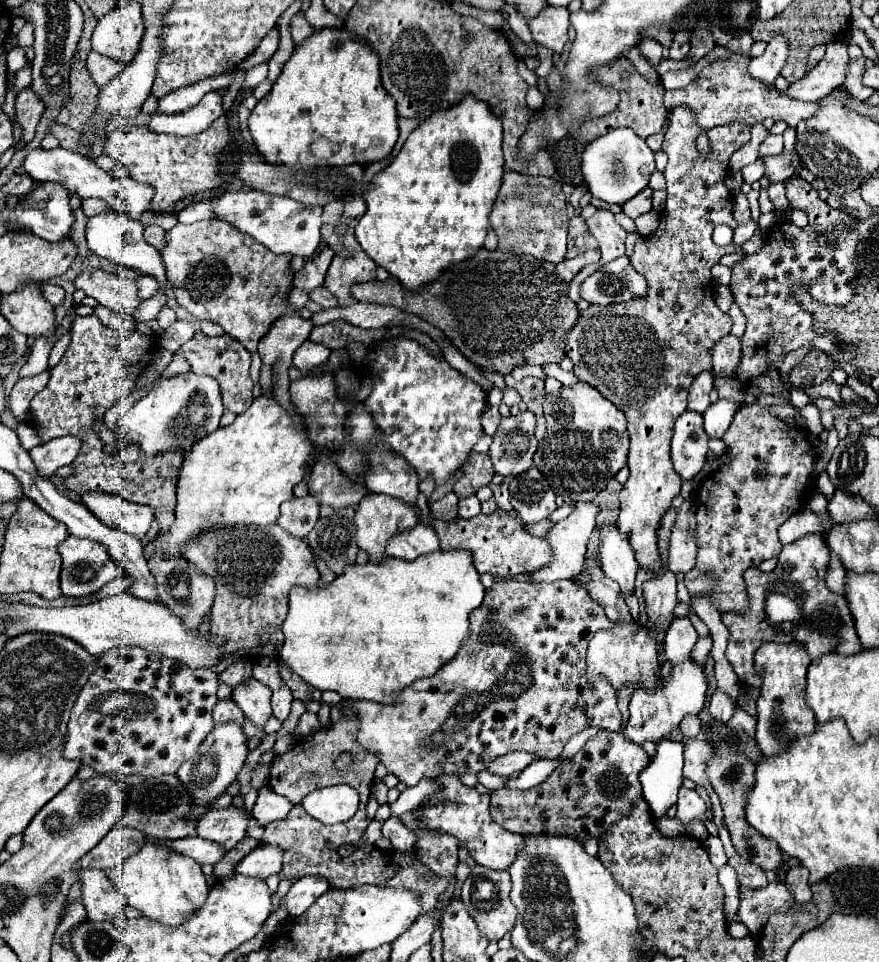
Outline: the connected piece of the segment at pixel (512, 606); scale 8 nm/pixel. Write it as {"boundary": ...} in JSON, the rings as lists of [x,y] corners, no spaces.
{"boundary":[[[515,579],[497,581],[497,585],[485,593],[481,607],[477,607],[471,613],[471,637],[465,645],[461,645],[461,653],[457,657],[453,657],[453,661],[445,663],[433,677],[415,681],[413,687],[405,689],[405,693],[401,693],[401,697],[397,697],[397,705],[381,705],[375,701],[349,701],[359,711],[359,719],[361,719],[357,741],[363,747],[367,747],[369,751],[381,755],[379,759],[387,767],[387,771],[397,775],[397,779],[403,781],[405,785],[413,787],[423,777],[435,779],[439,775],[477,773],[477,771],[485,769],[485,765],[491,759],[513,753],[513,751],[527,751],[527,753],[535,753],[541,759],[555,759],[563,751],[565,741],[569,741],[569,737],[583,731],[585,727],[619,731],[621,717],[619,717],[619,709],[617,709],[617,701],[615,701],[615,689],[603,677],[597,677],[597,681],[589,683],[589,679],[585,675],[587,673],[585,653],[587,653],[589,639],[599,629],[611,629],[612,626],[612,621],[607,619],[603,613],[603,607],[599,603],[595,603],[589,597],[589,593],[583,587],[579,587],[575,581],[551,581],[551,583],[529,583],[529,581],[515,581]]]}

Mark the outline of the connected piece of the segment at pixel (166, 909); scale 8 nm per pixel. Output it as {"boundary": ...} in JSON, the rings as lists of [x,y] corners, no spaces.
{"boundary":[[[145,841],[141,849],[115,871],[111,871],[109,877],[127,897],[131,907],[139,909],[145,917],[161,921],[169,927],[177,927],[185,913],[201,907],[209,891],[201,865],[159,841]]]}

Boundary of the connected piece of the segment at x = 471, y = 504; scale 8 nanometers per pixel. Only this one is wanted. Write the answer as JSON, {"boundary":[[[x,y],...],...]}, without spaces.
{"boundary":[[[469,495],[465,499],[459,499],[457,507],[459,507],[459,517],[463,517],[463,519],[469,519],[469,517],[475,517],[477,513],[481,513],[477,495]]]}

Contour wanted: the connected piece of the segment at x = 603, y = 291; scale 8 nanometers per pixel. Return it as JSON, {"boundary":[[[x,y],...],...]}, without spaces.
{"boundary":[[[624,255],[587,277],[581,283],[579,293],[581,299],[593,305],[621,303],[637,295],[645,295],[647,281],[631,267],[629,258]]]}

